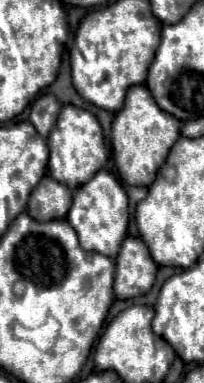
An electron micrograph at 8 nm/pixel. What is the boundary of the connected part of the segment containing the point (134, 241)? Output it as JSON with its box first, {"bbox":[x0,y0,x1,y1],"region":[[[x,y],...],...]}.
{"bbox":[114,236,158,300],"region":[[[128,236],[116,256],[114,294],[118,300],[130,300],[144,296],[156,280],[158,264],[152,262],[148,246],[142,238]]]}

